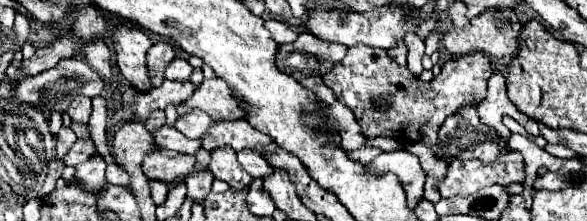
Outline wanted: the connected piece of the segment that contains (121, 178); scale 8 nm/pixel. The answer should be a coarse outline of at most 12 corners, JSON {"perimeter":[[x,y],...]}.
{"perimeter":[[118,164],[106,168],[106,180],[110,184],[126,186],[130,174]]}

